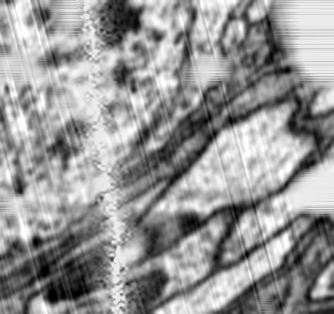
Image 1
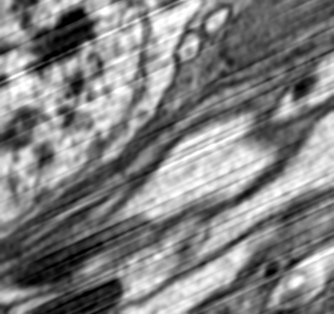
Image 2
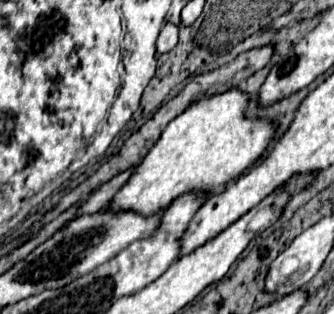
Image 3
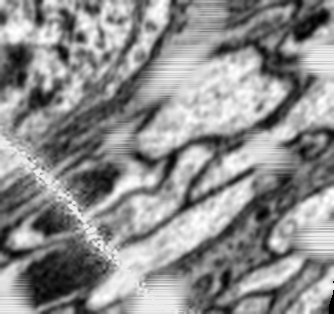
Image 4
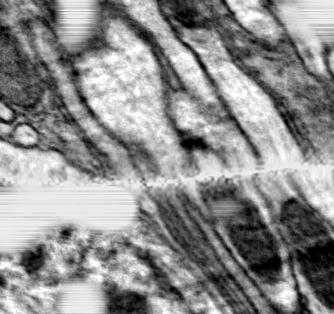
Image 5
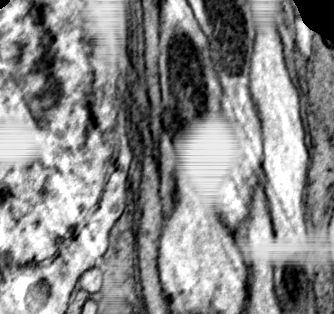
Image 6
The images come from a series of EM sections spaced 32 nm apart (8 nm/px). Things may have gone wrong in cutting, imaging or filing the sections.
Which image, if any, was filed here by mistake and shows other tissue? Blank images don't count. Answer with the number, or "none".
none

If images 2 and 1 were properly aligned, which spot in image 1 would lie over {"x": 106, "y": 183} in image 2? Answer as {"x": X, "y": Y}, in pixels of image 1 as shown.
{"x": 152, "y": 172}

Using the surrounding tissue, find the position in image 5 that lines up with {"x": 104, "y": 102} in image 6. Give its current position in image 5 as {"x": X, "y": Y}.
{"x": 169, "y": 264}

